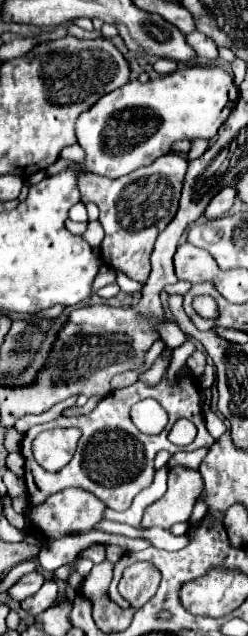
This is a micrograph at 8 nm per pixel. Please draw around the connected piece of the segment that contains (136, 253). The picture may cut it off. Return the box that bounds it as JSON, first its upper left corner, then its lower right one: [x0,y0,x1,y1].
[45,153,187,283]

